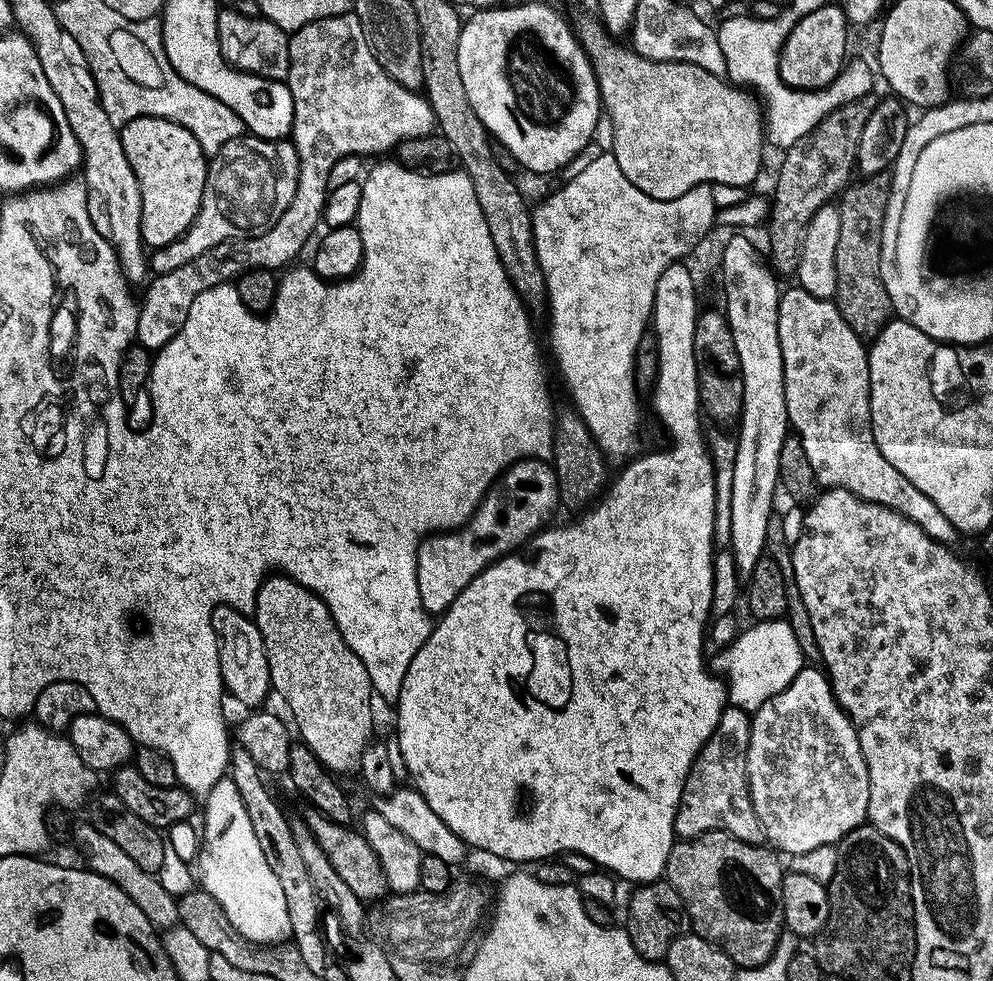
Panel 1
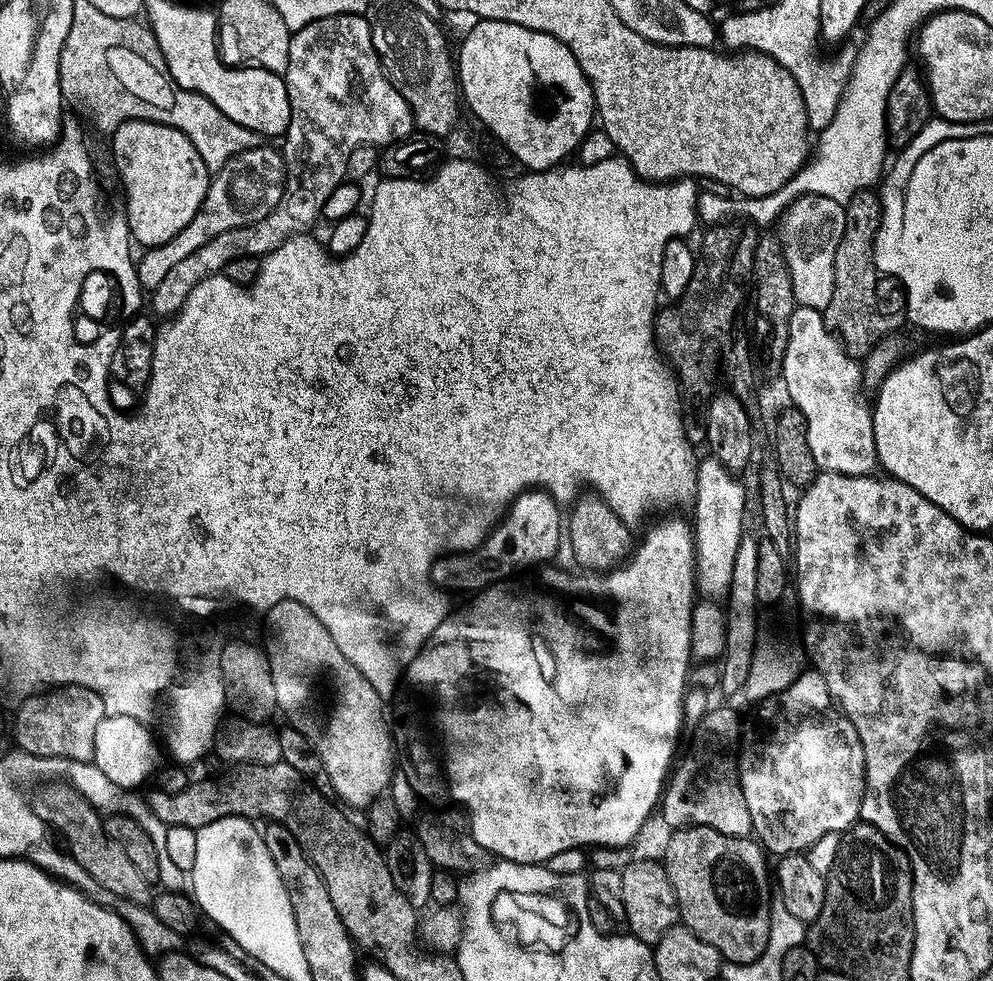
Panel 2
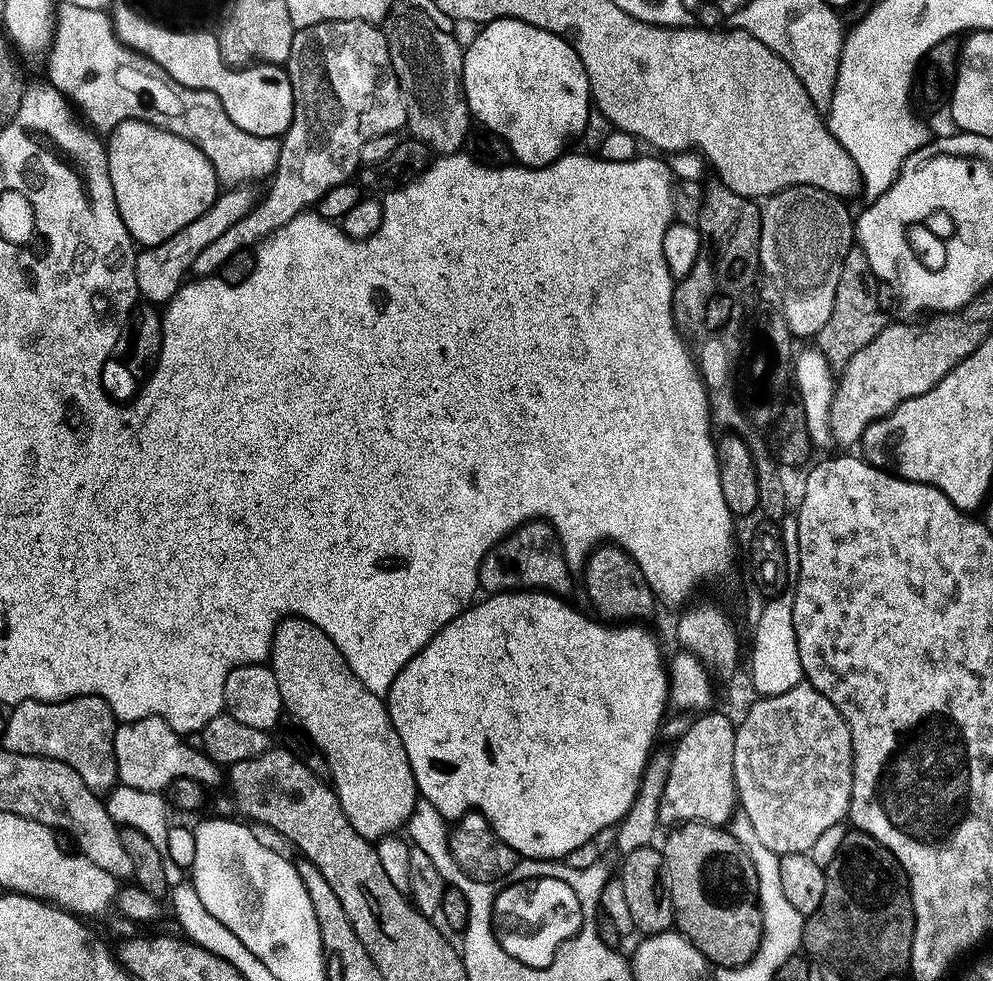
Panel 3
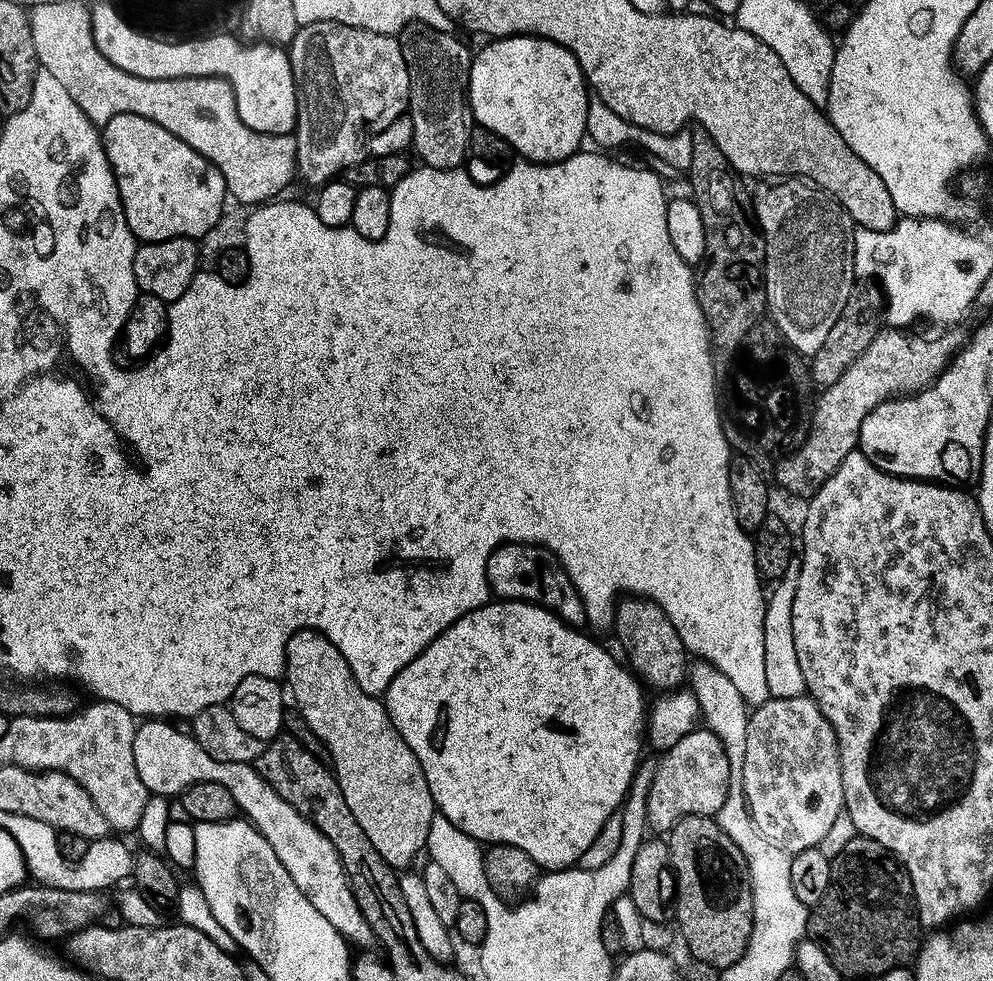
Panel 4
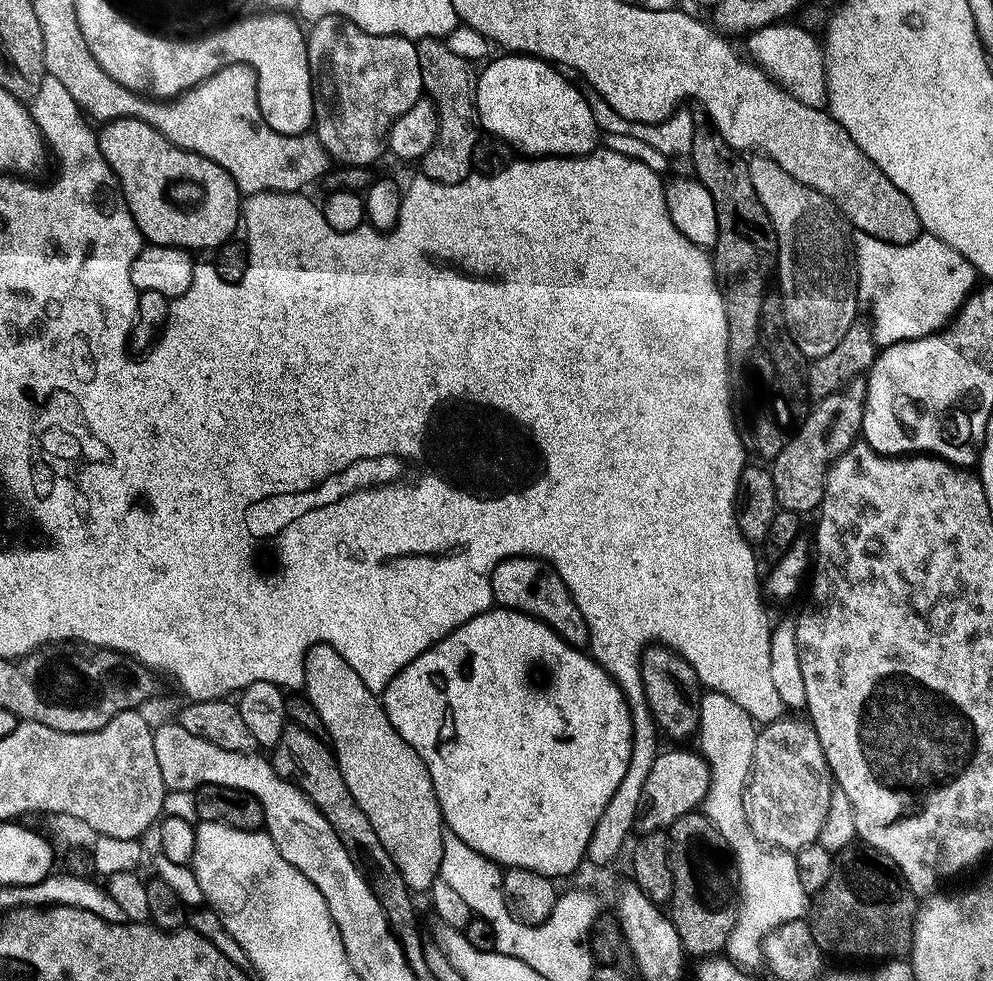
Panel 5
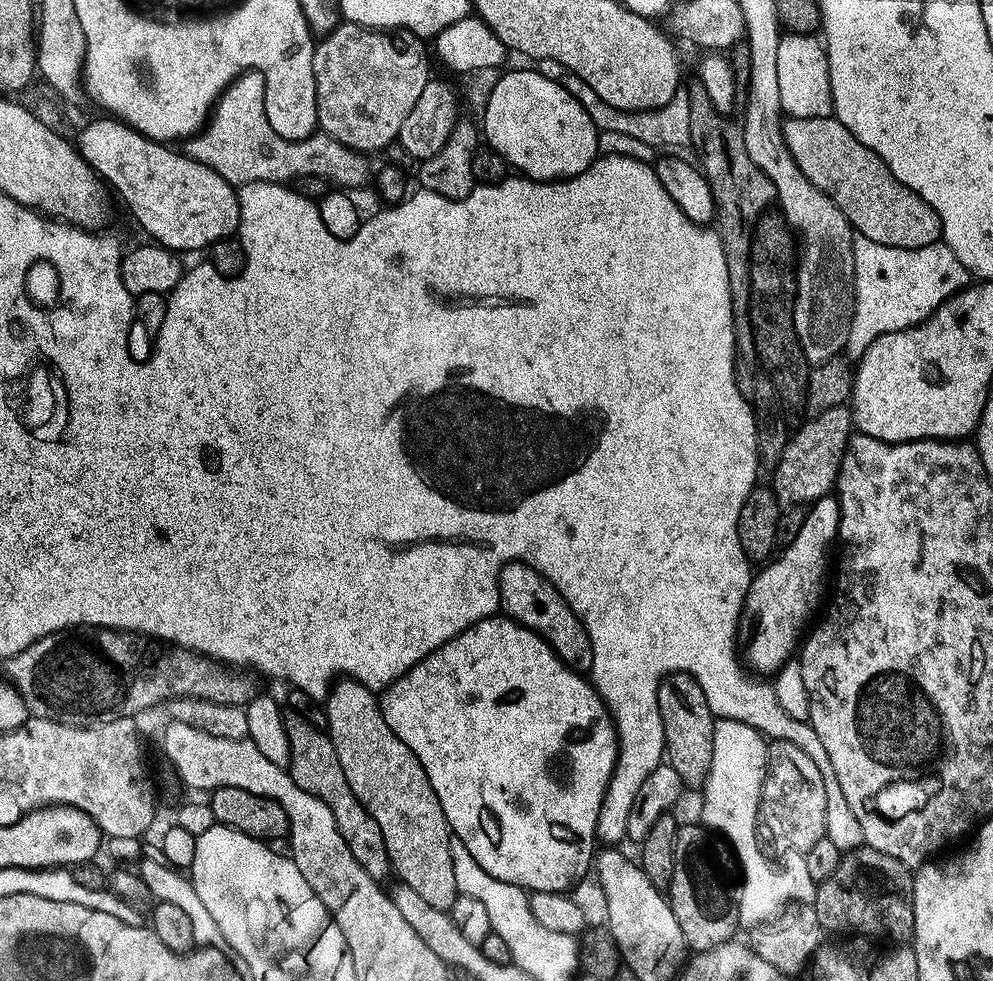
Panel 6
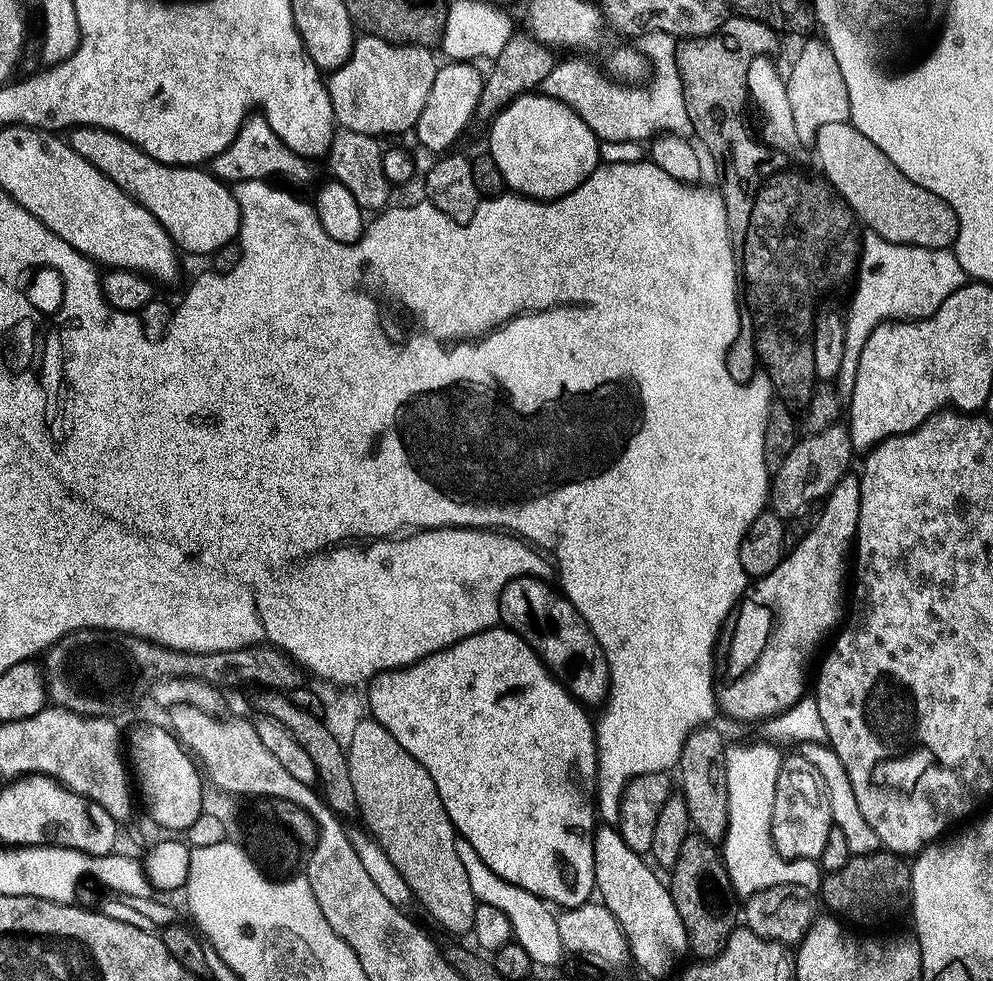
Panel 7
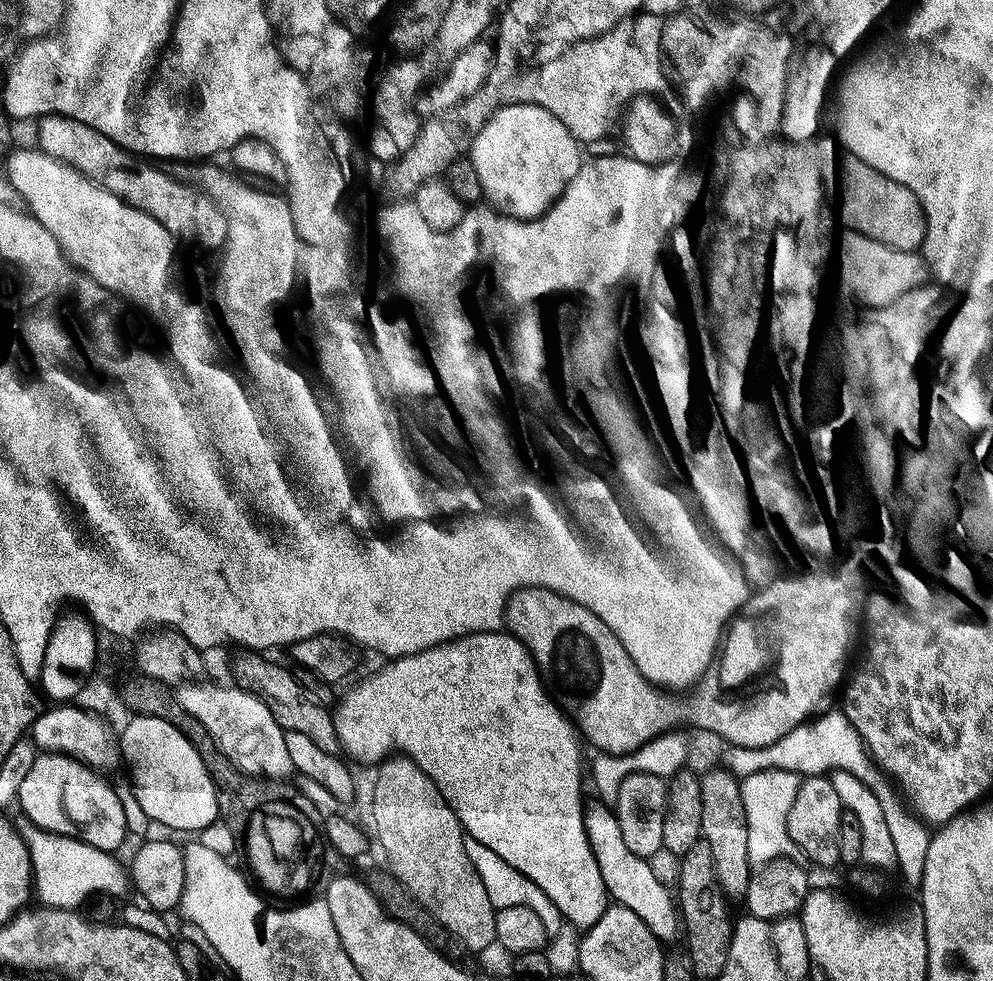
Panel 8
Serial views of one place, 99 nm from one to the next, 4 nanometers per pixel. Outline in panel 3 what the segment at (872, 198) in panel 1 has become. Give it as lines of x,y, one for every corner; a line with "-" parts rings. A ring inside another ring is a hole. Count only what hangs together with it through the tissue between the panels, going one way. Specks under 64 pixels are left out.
854,246
843,259
834,310
831,312
829,321
816,335
816,347
835,371
843,371
851,358
854,358
862,347
869,345
888,323
888,317
880,302
878,286
880,286
879,279
870,266
865,252
858,246

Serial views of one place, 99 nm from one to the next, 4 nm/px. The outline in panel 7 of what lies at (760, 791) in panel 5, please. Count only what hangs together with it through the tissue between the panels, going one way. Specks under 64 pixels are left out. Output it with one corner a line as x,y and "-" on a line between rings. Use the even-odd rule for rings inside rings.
798,754
785,755
780,761
778,782
774,790
774,810
772,811
773,846
787,860
808,859
819,861
826,850
826,838
830,838
832,811
830,794
822,774

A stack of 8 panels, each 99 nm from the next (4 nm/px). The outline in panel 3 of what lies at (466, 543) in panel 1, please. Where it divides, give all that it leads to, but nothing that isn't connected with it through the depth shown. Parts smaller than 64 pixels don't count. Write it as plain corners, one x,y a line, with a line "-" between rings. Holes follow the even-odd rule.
530,520
508,533
484,555
484,561
480,563
480,588
488,594
519,588
543,590
564,598
572,588
571,575
556,529
546,520

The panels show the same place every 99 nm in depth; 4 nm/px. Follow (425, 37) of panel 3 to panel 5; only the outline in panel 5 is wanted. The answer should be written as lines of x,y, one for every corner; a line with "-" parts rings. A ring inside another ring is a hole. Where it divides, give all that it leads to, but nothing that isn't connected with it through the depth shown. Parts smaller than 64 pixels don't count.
434,36
416,41
416,49
418,66
422,70
422,86
427,98
436,108
438,118
437,136
422,159
422,174
434,182
457,184
473,175
472,155
477,140
482,136
476,115
474,68
469,61
454,54
443,39

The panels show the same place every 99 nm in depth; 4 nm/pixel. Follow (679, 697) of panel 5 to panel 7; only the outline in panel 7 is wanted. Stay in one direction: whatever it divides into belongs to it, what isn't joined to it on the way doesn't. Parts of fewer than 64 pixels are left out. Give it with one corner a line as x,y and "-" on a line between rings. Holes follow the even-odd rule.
699,726
689,732
684,740
678,773
678,792
686,802
692,819
692,828
699,835
713,842
723,841
728,828
728,791
726,790
726,741
720,737
716,726

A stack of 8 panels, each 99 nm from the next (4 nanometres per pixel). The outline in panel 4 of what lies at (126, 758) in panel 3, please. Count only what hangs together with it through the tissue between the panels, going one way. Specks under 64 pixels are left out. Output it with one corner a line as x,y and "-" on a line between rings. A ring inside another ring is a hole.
152,718
141,723
136,729
134,738
134,766
140,783
152,796
165,798
179,797
185,788
205,780
218,782
230,790
237,809
246,817
252,827
266,838
266,842
274,850
274,854
290,874
292,885
302,892
307,905
318,910
336,930
343,934
349,943
364,944
373,941
372,928
362,915
357,900
353,896
347,873
341,864
340,855
335,846
328,848
330,840
326,834
316,836
312,832
315,824
311,819
307,824
307,816
302,815
290,802
282,799
270,785
258,775
251,764
235,764
234,762
218,762
198,746
198,742
187,731
179,732
175,723
165,722
160,718

